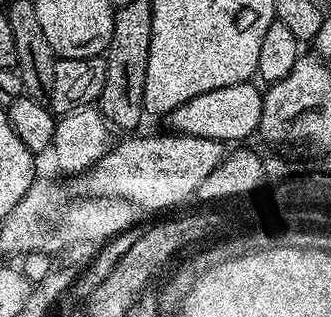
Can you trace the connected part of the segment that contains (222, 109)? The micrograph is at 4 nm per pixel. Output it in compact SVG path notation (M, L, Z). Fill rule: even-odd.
M254 83L221 86L221 90L209 90L205 94L197 94L197 98L189 98L181 106L169 113L169 121L176 133L210 140L243 140L246 136L255 136L261 122L261 106L263 92L254 88Z

